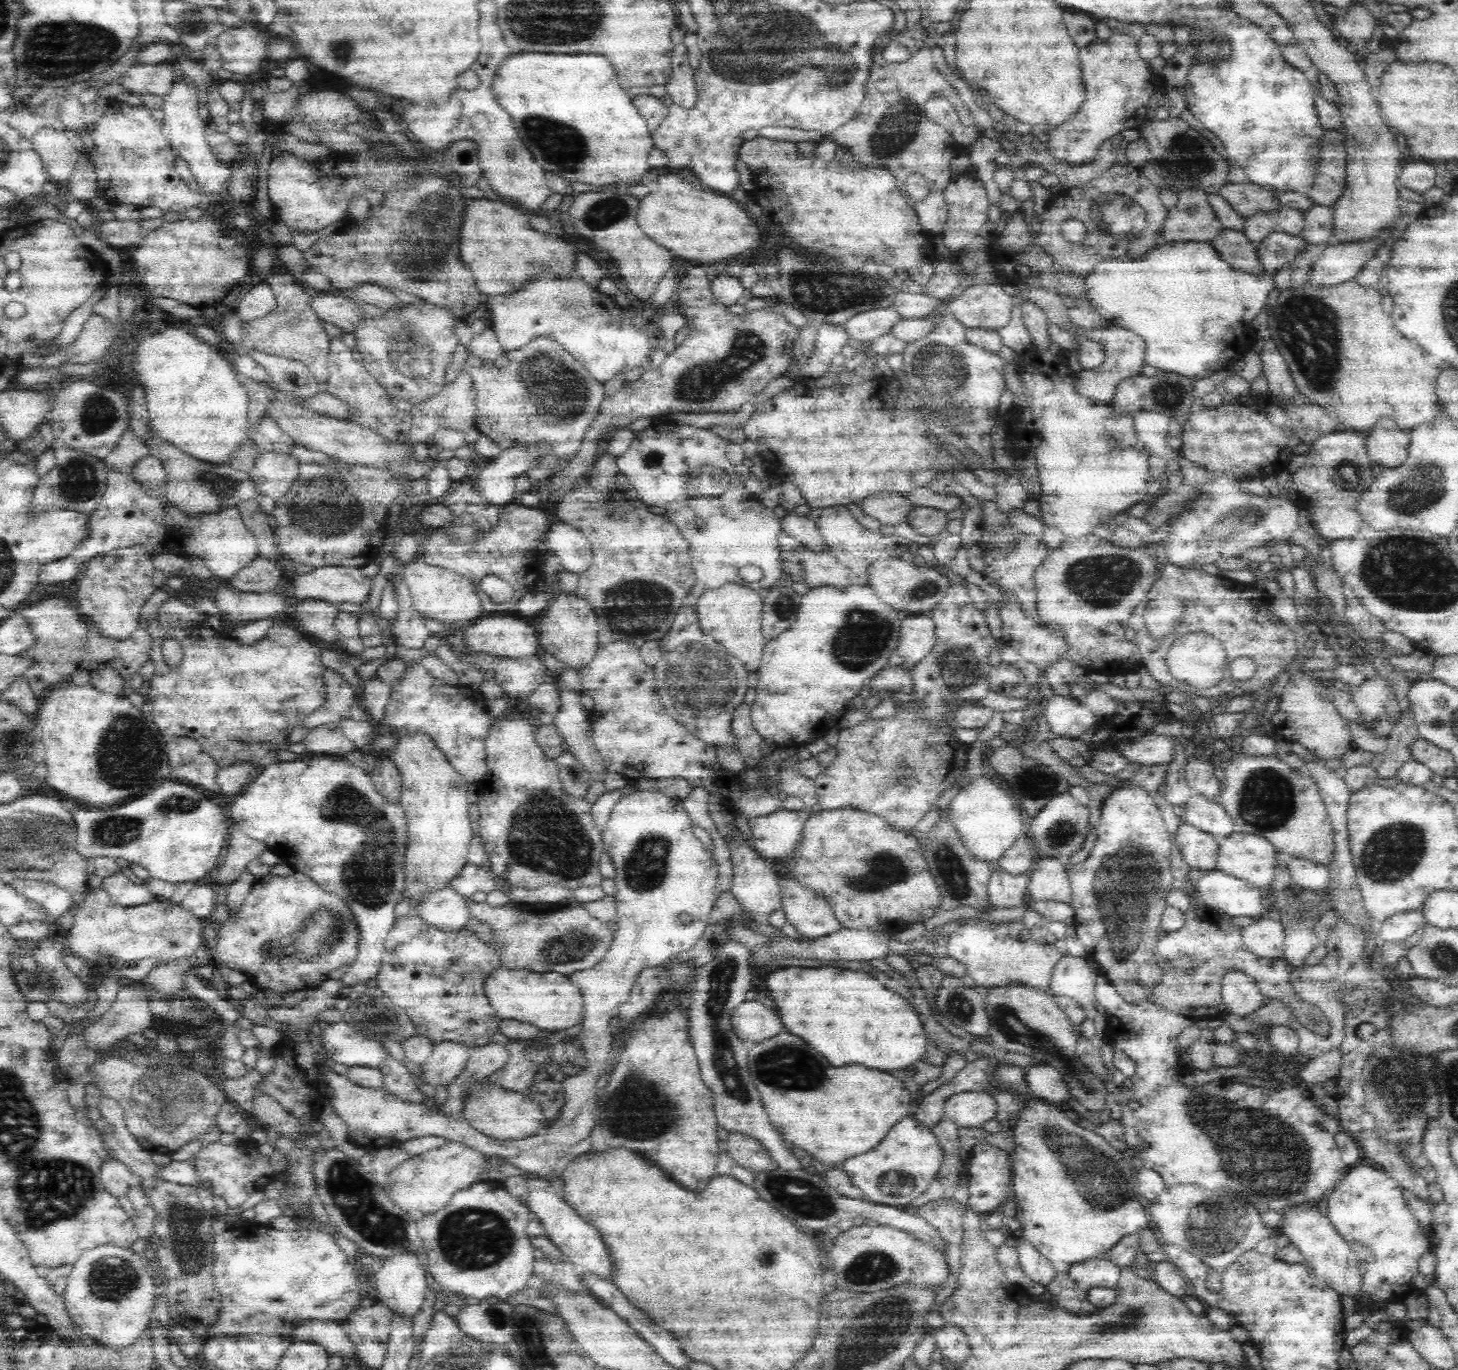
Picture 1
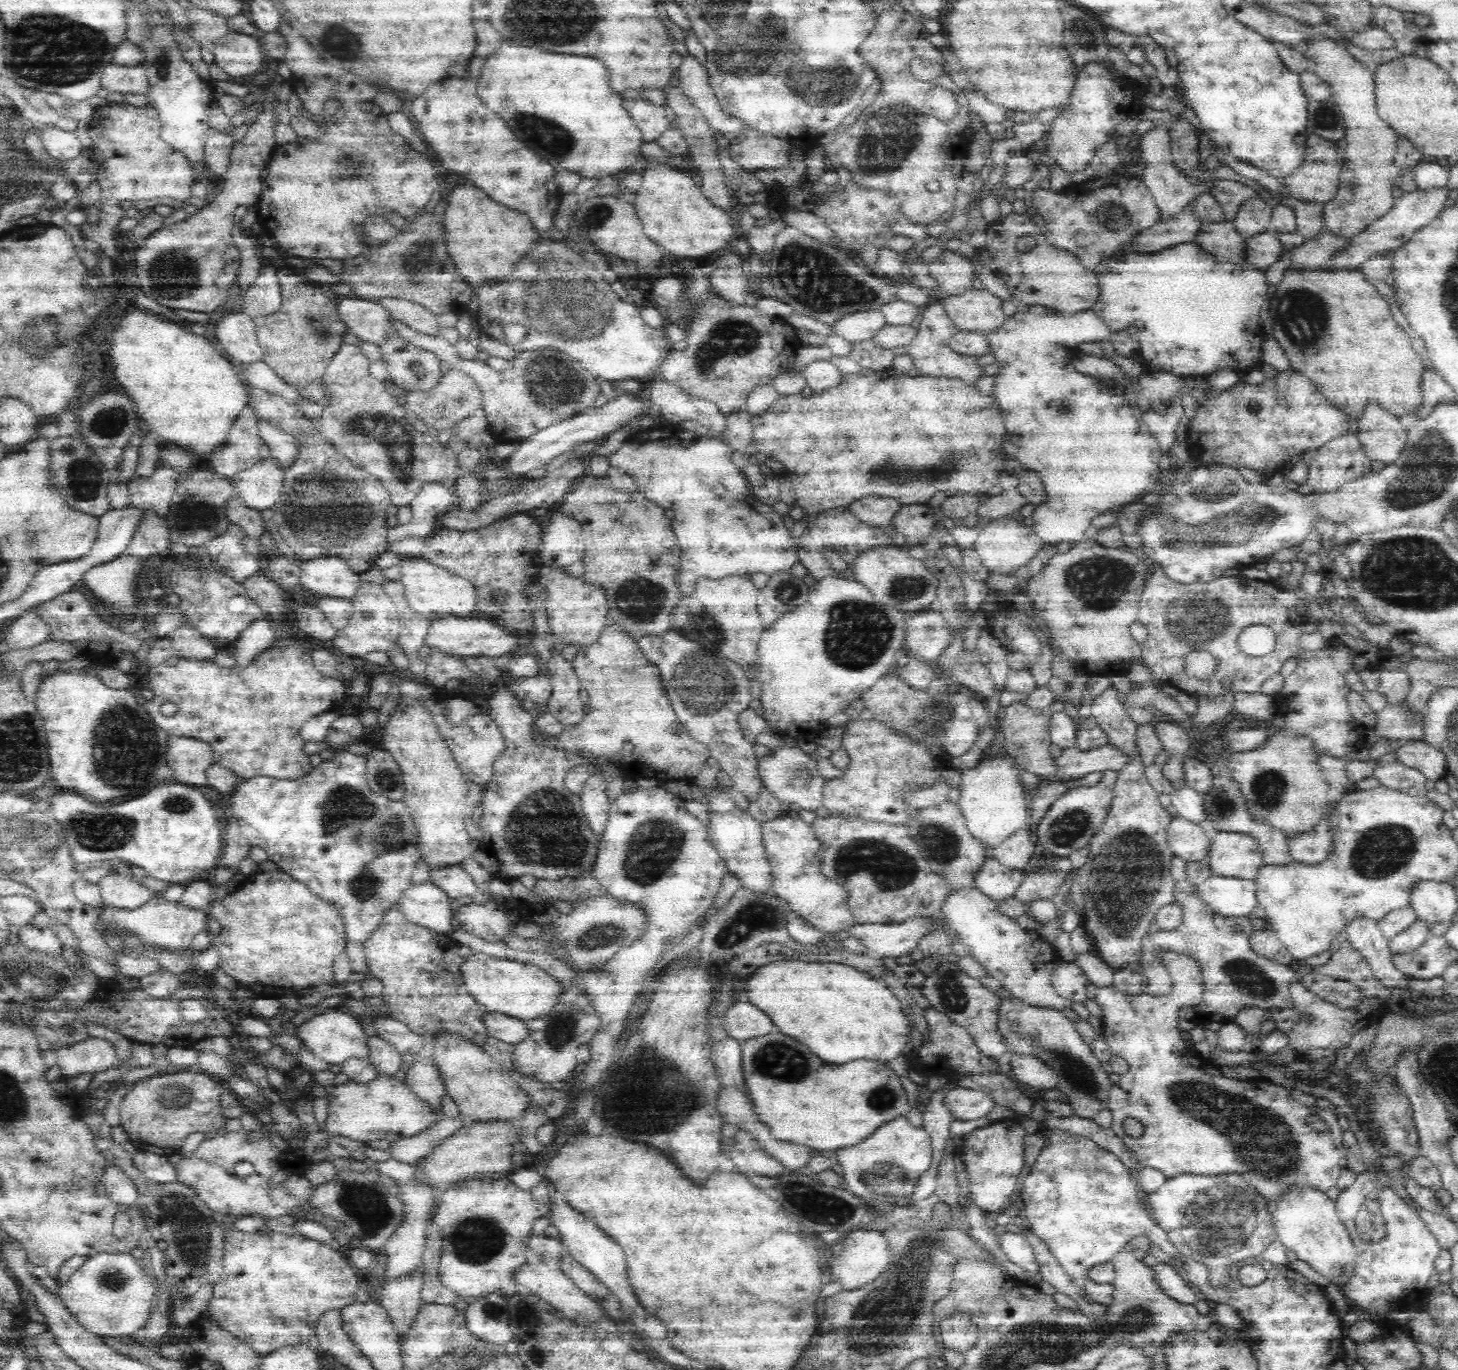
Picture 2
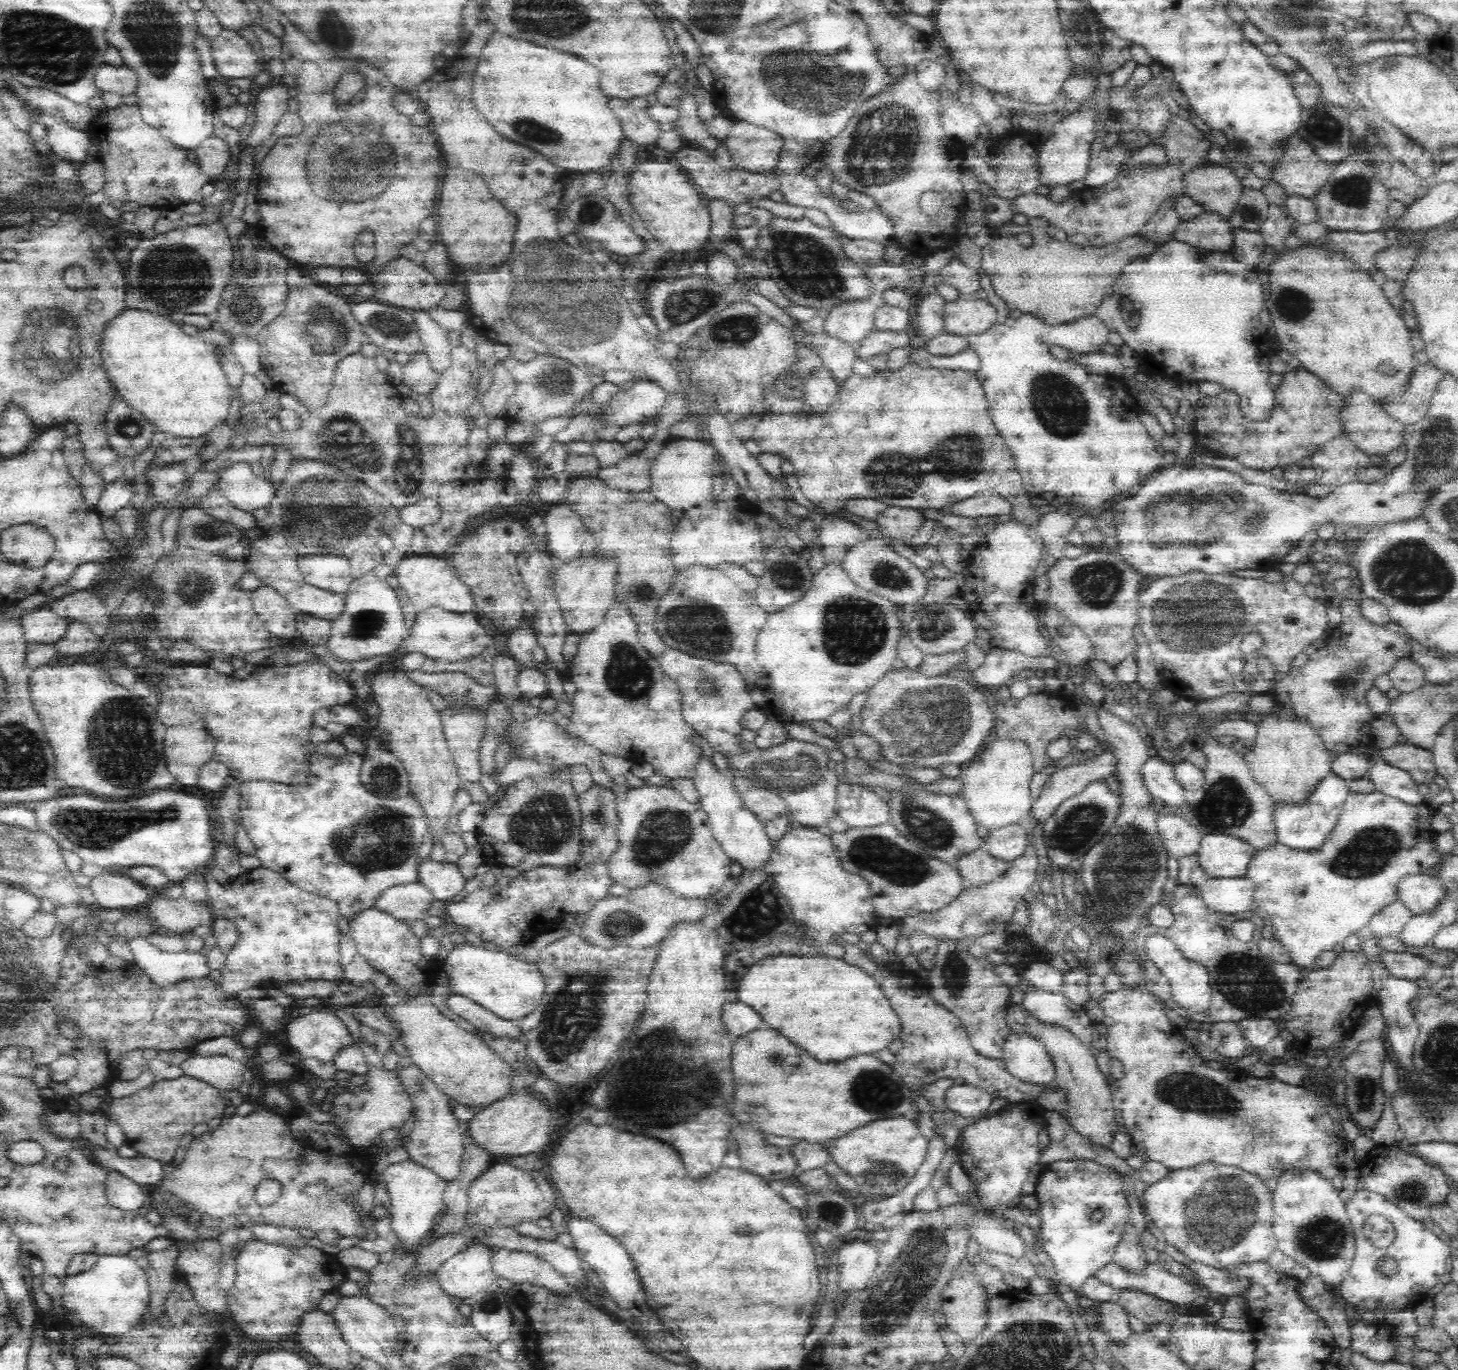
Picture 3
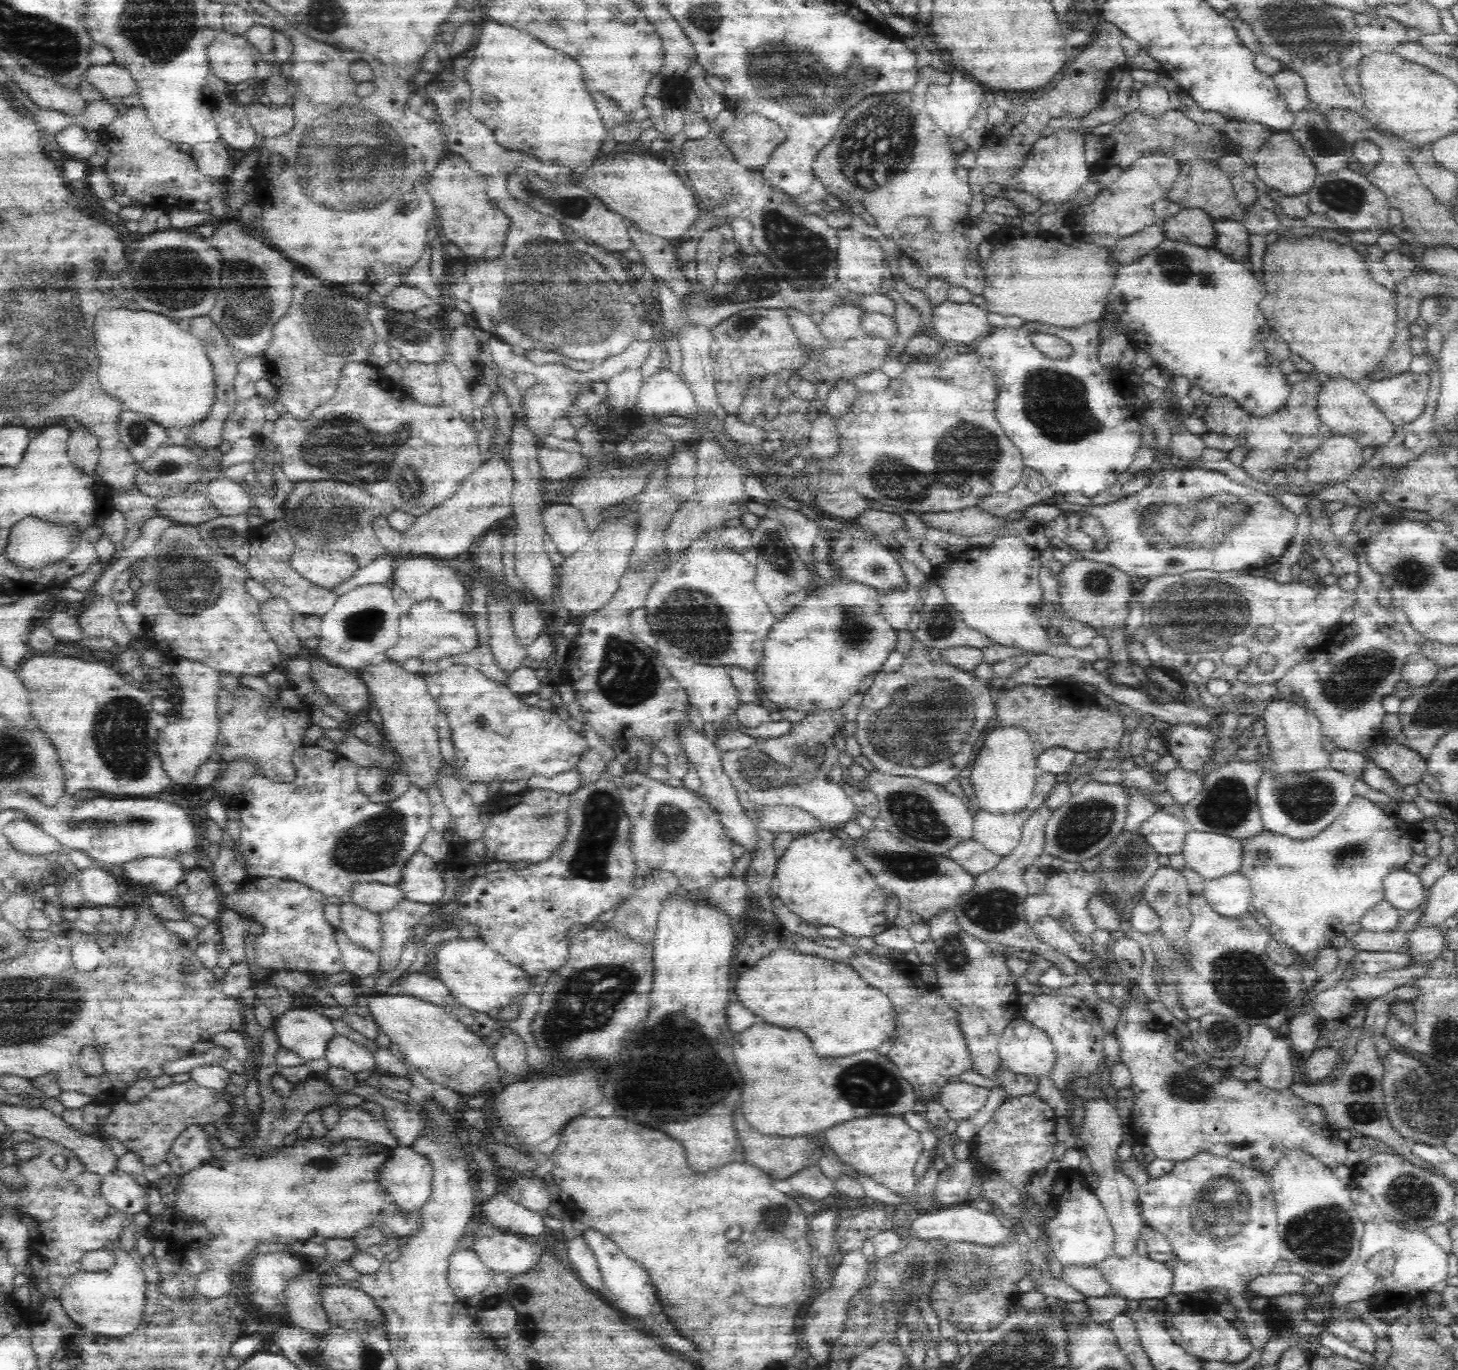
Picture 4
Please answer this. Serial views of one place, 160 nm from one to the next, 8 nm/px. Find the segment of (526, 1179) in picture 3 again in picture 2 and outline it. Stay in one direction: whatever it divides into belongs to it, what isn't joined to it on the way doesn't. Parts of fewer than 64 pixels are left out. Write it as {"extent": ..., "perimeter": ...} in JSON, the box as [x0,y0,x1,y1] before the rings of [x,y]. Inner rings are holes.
{"extent":[431,1174,550,1299],"perimeter":[[[506,1174],[496,1180],[487,1176],[452,1184],[443,1192],[431,1221],[431,1226],[438,1227],[444,1239],[444,1250],[438,1265],[440,1282],[455,1292],[460,1299],[480,1299],[481,1296],[493,1292],[506,1296],[514,1294],[519,1287],[513,1281],[513,1270],[530,1259],[527,1238],[531,1233],[532,1225],[538,1218],[547,1216],[550,1217],[550,1206],[534,1200],[530,1189],[518,1188]]]}

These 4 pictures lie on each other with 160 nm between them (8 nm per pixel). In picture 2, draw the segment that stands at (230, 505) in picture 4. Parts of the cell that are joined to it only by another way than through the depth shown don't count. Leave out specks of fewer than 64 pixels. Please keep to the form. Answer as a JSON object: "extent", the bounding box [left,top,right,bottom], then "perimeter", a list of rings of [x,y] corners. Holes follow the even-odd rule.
{"extent":[228,456,284,511],"perimeter":[[[268,456],[228,479],[235,496],[246,508],[262,511],[271,509],[276,504],[281,495],[283,476],[284,470]]]}

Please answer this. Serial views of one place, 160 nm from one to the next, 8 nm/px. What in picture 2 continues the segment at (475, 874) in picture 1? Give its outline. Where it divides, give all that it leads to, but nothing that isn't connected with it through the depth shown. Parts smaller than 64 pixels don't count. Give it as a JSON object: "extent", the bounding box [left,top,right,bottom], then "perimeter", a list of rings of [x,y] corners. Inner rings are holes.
{"extent":[429,865,477,899],"perimeter":[[[461,865],[431,868],[429,880],[450,899],[473,897],[477,893],[476,884]]]}

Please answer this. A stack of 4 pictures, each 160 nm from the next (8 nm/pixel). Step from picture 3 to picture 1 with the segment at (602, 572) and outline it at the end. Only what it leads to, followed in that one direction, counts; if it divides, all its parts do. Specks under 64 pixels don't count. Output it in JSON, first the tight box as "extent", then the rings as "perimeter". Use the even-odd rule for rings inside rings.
{"extent":[535,592,599,671],"perimeter":[[[556,592],[555,598],[551,602],[550,608],[546,610],[544,616],[538,618],[535,622],[536,632],[540,651],[548,652],[564,666],[575,669],[576,671],[586,663],[592,660],[595,652],[598,650],[599,642],[599,621],[597,610],[595,610],[587,598],[582,598],[577,592]]]}

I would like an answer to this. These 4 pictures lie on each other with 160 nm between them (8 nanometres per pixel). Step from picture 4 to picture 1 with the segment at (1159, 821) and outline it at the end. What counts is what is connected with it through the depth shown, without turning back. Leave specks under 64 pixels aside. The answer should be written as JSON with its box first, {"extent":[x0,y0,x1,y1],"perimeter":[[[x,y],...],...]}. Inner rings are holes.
{"extent":[1172,821,1219,872],"perimeter":[[[1183,821],[1172,836],[1190,868],[1204,872],[1215,870],[1219,839]]]}

